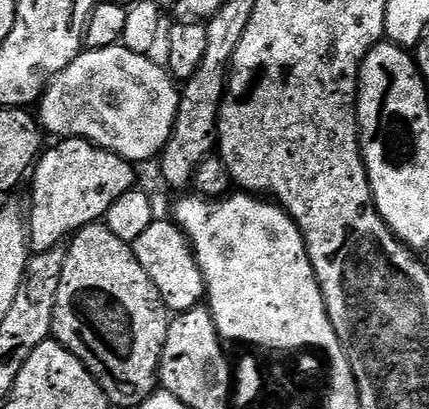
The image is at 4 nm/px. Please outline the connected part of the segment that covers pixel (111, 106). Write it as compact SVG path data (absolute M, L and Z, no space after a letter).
M123 46L114 48L88 48L81 51L78 58L74 58L74 62L70 62L70 66L66 66L66 70L62 70L62 74L58 74L51 82L43 96L38 101L38 119L41 129L45 133L53 132L56 138L71 138L73 140L88 140L92 144L96 144L100 148L110 150L114 154L118 154L123 160L139 162L139 160L155 161L160 153L164 151L166 142L171 138L174 130L174 122L178 114L178 102L180 101L180 88L177 81L173 80L172 75L168 73L167 67L163 63L155 64L151 55L135 53Z

